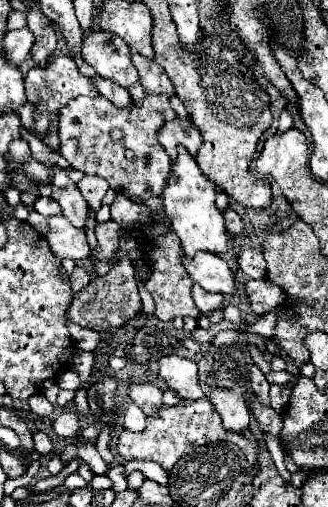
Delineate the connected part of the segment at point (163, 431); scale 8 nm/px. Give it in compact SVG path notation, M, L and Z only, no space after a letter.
M207 397L197 399L197 401L181 401L175 407L163 407L155 417L151 417L147 421L147 427L141 433L123 429L119 435L117 447L125 459L159 461L165 469L171 469L185 453L193 451L197 445L213 443L213 441L231 441L231 443L239 445L239 449L245 451L245 455L251 455L251 451L255 447L259 447L259 441L253 437L251 431L247 431L247 435L227 431L221 423L219 413L215 411L215 407L211 405L211 401Z

